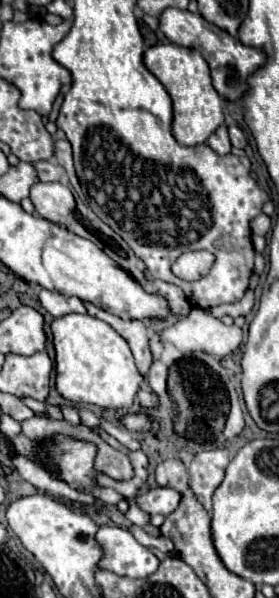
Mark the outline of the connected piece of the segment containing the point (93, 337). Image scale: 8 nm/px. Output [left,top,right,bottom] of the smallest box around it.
[54,315,142,409]

